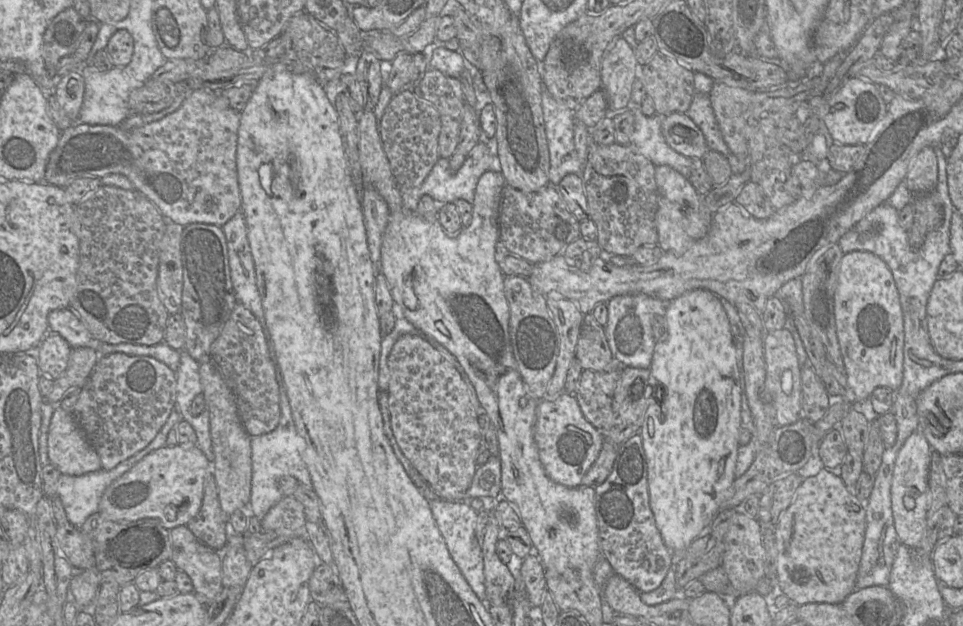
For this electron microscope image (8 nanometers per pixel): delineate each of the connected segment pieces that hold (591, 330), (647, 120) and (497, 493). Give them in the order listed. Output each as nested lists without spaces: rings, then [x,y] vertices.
[[[591,313],[585,314],[576,345],[575,359],[583,370],[603,371],[612,358],[604,328],[596,322]]]
[[[640,105],[629,109],[634,115],[634,132],[629,145],[655,166],[670,166],[689,179],[691,158],[676,152],[667,144],[661,130],[663,117],[656,113],[652,116],[644,115]]]
[[[491,455],[485,464],[477,467],[463,501],[484,496],[493,497],[497,501],[503,498],[501,495],[501,462],[497,455]]]

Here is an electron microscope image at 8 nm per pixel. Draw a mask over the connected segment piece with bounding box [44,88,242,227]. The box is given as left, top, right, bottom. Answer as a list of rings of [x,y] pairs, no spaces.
[[[199,88],[191,91],[182,105],[175,112],[165,116],[160,120],[150,122],[142,127],[123,130],[119,126],[89,125],[75,122],[71,127],[61,131],[58,144],[50,153],[47,160],[44,182],[65,188],[67,185],[78,178],[103,178],[106,175],[113,173],[122,174],[133,183],[135,190],[142,193],[155,204],[165,219],[171,219],[173,222],[181,226],[187,226],[193,223],[205,223],[222,227],[242,208],[242,198],[237,171],[237,140],[240,118],[241,112],[232,109],[229,105],[228,99],[223,97],[220,91],[215,91],[209,88]]]

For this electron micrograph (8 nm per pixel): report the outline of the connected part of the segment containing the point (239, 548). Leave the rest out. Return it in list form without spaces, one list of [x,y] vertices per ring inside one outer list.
[[[231,533],[222,551],[222,584],[224,587],[244,587],[253,565],[244,548],[243,534]]]

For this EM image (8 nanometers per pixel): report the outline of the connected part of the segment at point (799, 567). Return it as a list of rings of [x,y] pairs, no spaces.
[[[823,468],[816,475],[803,478],[801,484],[794,494],[792,502],[790,503],[788,508],[781,514],[775,525],[778,591],[784,593],[791,602],[797,605],[805,605],[808,603],[837,604],[842,602],[848,595],[850,595],[855,590],[855,580],[861,559],[866,526],[866,507],[867,500],[863,500],[861,502],[855,496],[854,487],[848,488],[844,484],[843,480],[839,476],[839,469]]]

